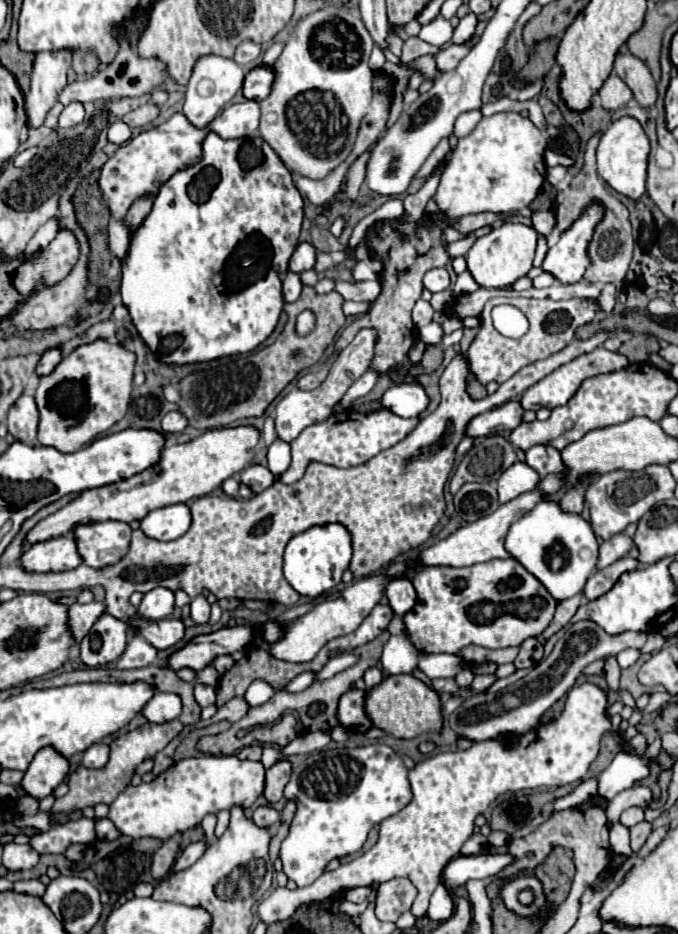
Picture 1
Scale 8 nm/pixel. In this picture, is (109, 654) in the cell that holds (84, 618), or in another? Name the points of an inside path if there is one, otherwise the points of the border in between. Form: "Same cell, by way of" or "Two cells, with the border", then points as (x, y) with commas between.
Two cells, with the border (78, 643), (82, 641), (82, 639), (92, 630), (94, 623), (98, 621), (98, 619), (104, 613), (107, 612)

